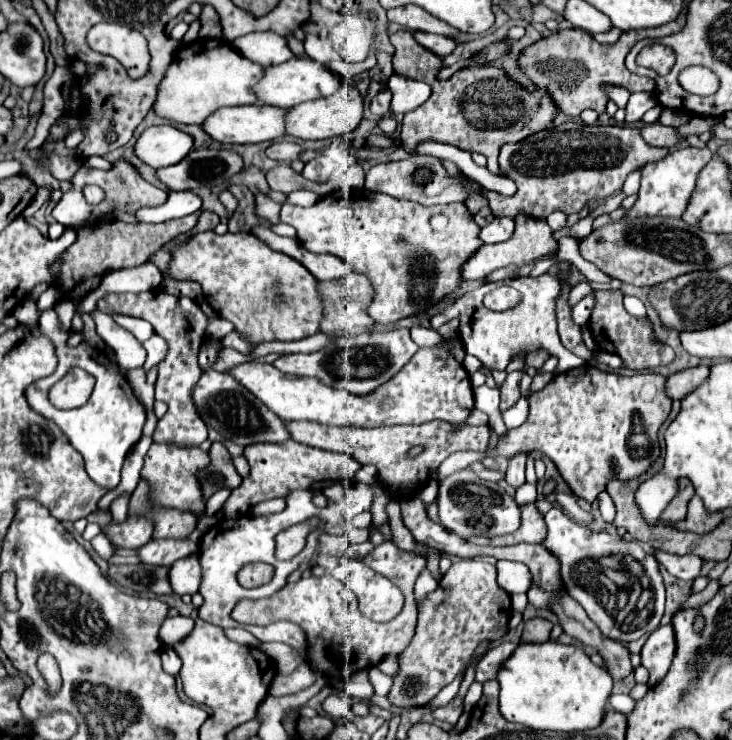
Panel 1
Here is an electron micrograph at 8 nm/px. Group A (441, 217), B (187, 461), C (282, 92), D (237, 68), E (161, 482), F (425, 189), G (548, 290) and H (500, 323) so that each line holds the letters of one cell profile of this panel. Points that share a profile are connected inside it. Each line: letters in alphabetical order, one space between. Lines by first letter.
A
B E
C
D
F
G H

